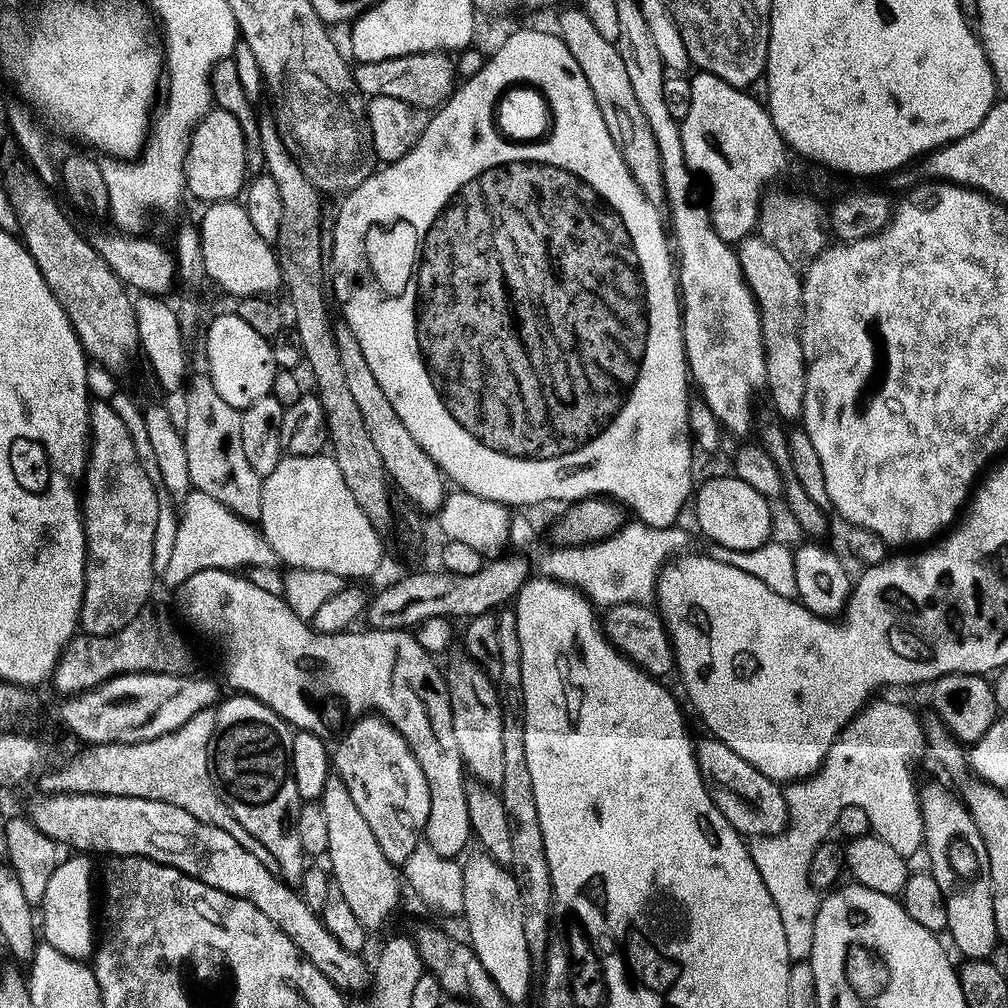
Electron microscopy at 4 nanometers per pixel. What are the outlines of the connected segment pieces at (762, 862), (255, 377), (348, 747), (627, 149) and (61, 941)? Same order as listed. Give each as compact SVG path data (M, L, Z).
M881 698L871 699L868 704L861 708L861 712L848 723L836 737L835 742L831 744L830 750L827 752L826 758L820 764L818 772L812 776L807 776L805 780L795 781L784 788L784 797L786 798L786 806L788 807L788 826L780 833L779 836L757 836L751 841L750 851L754 858L754 866L758 866L758 874L762 874L762 882L766 882L766 890L770 890L770 898L774 898L774 906L778 910L778 918L782 918L782 931L786 933L786 950L788 951L789 961L804 962L809 959L814 950L814 922L818 918L818 910L820 909L821 893L810 882L810 858L814 858L814 850L818 850L818 846L825 843L829 839L828 835L833 835L838 817L842 816L846 811L855 810L870 818L871 833L880 839L888 842L890 847L904 859L911 859L920 848L923 847L924 841L924 819L921 810L918 807L918 784L914 782L916 770L922 760L925 759L927 753L927 744L925 736L925 727L918 720L917 716L906 706L896 704L890 700L880 700Z
M234 314L213 318L208 328L206 375L214 382L214 390L218 390L230 406L243 410L258 402L258 398L269 395L277 371L271 343L265 337L254 334L254 330Z
M375 714L359 717L336 742L330 756L335 775L339 776L346 790L350 790L354 806L358 806L370 830L374 830L382 854L386 854L391 864L402 866L422 843L422 833L430 814L430 790L422 766L418 766L402 734Z
M580 6L562 9L554 28L561 40L567 42L582 40L582 52L580 51L577 60L582 74L586 77L586 82L590 85L591 94L594 95L599 113L602 114L606 130L609 131L614 146L617 147L623 161L626 162L631 176L638 182L644 197L652 205L663 205L665 203L665 182L662 178L658 146L654 140L654 134L651 133L649 123L646 122L646 116L642 114L642 108L638 106L638 100L634 95L636 87L630 82L615 43L598 34L598 29L590 23L590 18L586 18L583 7Z
M72 854L69 860L61 859L57 863L54 874L50 874L50 882L46 882L44 900L38 906L38 928L42 933L43 943L54 946L54 950L62 950L70 958L84 962L94 951L94 904L92 908L92 864L87 855Z

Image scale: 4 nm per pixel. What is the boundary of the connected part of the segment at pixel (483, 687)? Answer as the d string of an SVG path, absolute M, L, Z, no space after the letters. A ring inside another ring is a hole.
M461 659L446 668L450 714L454 722L454 742L458 742L467 775L473 781L496 790L506 774L502 759L506 731L504 708L500 705L500 696L496 693L491 678L487 676L489 673L475 660Z

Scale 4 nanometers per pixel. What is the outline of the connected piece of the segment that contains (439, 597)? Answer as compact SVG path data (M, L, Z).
M516 556L493 557L471 572L452 572L448 569L433 571L433 614L447 620L462 618L469 620L474 616L489 613L506 601L515 599L520 588L529 579L527 562Z

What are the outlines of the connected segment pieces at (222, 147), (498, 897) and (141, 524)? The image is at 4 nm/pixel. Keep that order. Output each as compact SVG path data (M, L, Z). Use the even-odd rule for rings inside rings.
M213 107L210 112L196 124L189 138L188 153L185 156L185 189L190 197L197 196L203 202L213 201L235 201L243 193L246 187L246 175L244 171L248 168L248 152L244 149L246 137L238 118L226 110Z
M477 854L468 861L463 861L462 867L464 869L462 920L468 923L467 943L472 945L472 952L478 954L478 962L482 962L494 986L498 986L498 990L507 998L509 1005L516 1006L534 992L534 980L532 984L534 961L530 958L530 950L526 946L526 930L522 926L522 894L518 894L518 882L505 865L483 854Z
M96 400L88 409L88 426L90 429L90 447L88 463L82 477L82 519L84 522L84 546L88 549L88 559L84 561L84 597L80 607L79 627L89 636L109 636L122 626L126 626L139 612L143 612L149 603L148 595L152 592L152 575L154 575L154 532L158 523L158 512L162 496L156 493L157 485L152 485L153 477L142 466L138 458L138 450L134 450L134 438L130 438L130 430L126 430L124 422L114 414L109 401Z

